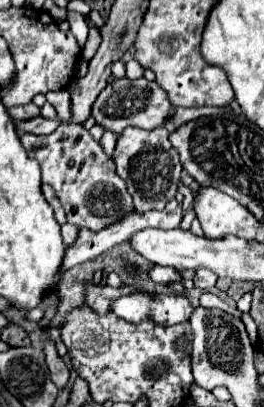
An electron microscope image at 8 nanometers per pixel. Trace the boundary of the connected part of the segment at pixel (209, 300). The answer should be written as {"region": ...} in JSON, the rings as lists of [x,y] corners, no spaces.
{"region":[[[203,292],[201,294],[200,304],[208,309],[222,309],[222,311],[226,311],[226,313],[230,313],[230,315],[234,315],[234,317],[238,317],[238,319],[241,319],[240,312],[236,307],[230,306],[223,299],[220,299],[220,297],[210,292]]]}

